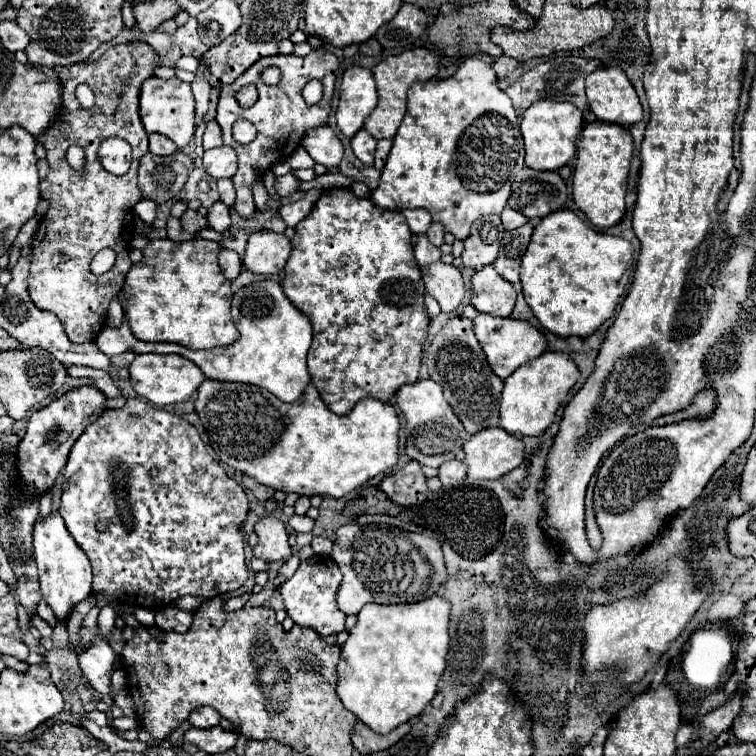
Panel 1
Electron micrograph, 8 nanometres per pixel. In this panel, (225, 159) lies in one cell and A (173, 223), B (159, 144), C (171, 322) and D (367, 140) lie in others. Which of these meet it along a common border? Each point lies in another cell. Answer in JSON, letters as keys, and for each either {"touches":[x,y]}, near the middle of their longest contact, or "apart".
{"A":"apart","B":"apart","C":"apart","D":"apart"}

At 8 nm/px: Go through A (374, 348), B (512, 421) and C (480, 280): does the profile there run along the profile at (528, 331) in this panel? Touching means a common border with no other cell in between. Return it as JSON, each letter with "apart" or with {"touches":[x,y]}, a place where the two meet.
{"A":"apart","B":{"touches":[525,363]},"C":{"touches":[495,315]}}

